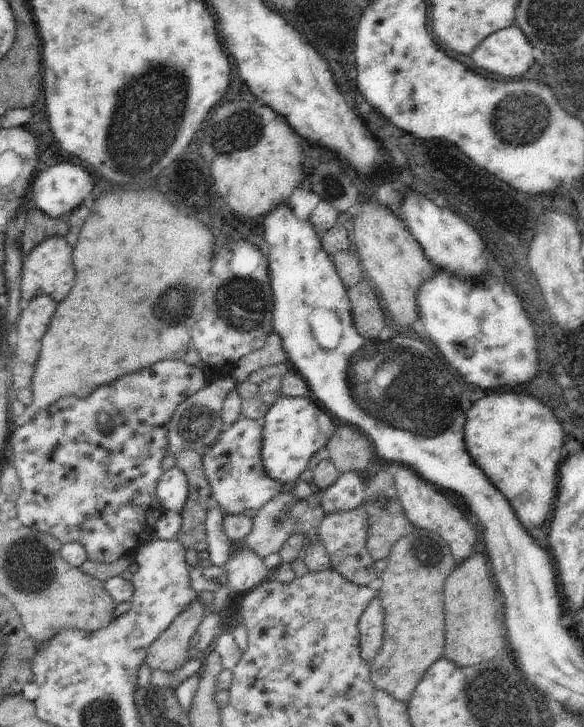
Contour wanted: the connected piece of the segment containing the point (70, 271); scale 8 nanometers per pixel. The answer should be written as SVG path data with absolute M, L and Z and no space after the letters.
M53 236L39 244L25 259L20 280L20 296L30 302L37 296L50 296L52 300L60 302L68 296L74 286L74 262L72 262L72 248L64 238Z

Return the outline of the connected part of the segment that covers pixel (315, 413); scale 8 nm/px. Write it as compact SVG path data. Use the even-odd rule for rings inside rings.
M280 395L263 420L261 460L264 472L282 483L299 481L314 454L324 448L334 436L336 425L313 397L283 397Z

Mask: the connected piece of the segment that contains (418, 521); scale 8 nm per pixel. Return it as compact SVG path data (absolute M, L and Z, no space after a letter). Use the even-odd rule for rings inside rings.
M407 466L396 472L395 487L408 520L415 528L429 530L442 536L450 547L456 566L460 566L472 554L478 540L476 532L472 530L472 525L464 518L464 514L456 506L450 504L439 488L420 478L419 474L412 472Z

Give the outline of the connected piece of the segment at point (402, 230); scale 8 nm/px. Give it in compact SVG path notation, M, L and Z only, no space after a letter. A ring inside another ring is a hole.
M379 202L364 203L360 214L354 222L353 251L359 259L365 277L374 285L387 318L392 325L418 328L420 312L416 304L416 294L420 286L430 280L434 272L434 264L424 254L424 249L408 232L408 227L401 217L394 215L388 205Z

